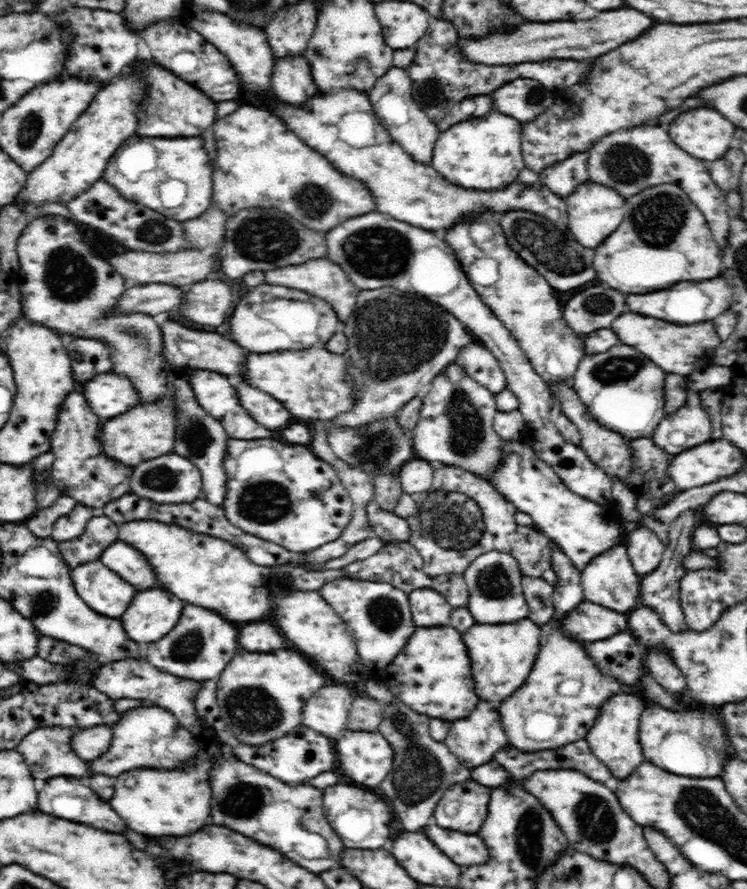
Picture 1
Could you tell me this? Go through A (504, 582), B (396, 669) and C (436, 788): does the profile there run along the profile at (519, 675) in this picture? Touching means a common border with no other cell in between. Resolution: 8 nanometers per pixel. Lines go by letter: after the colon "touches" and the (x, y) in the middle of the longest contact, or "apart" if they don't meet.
A: touches (500, 623)
B: touches (470, 666)
C: apart

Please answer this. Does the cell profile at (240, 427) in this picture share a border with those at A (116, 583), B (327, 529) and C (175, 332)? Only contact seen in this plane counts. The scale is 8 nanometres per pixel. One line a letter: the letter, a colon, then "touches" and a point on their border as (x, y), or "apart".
A: apart
B: touches (251, 439)
C: touches (211, 371)

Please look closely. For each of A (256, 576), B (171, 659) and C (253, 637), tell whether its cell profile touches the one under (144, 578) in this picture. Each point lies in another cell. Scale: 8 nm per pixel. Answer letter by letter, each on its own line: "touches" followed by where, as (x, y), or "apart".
A: touches (139, 551)
B: apart
C: apart

